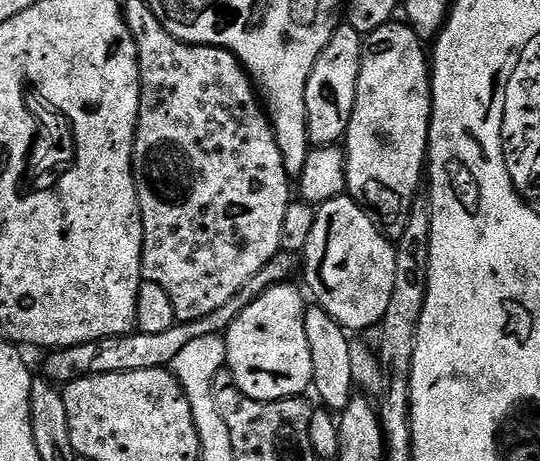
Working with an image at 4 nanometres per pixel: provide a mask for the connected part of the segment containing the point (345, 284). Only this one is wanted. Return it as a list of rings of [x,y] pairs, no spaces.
[[[344,196],[341,198],[334,198],[329,200],[324,206],[318,207],[315,212],[315,223],[313,224],[313,233],[309,236],[309,244],[305,251],[305,257],[307,259],[302,259],[301,270],[307,273],[307,286],[306,289],[309,291],[311,289],[311,294],[316,303],[323,307],[325,312],[329,312],[329,316],[333,316],[333,320],[339,323],[344,330],[348,332],[354,332],[354,330],[367,330],[370,326],[378,327],[383,321],[386,310],[389,309],[389,299],[393,297],[393,284],[397,281],[397,256],[395,255],[397,246],[392,239],[388,238],[386,234],[383,233],[379,228],[378,222],[363,209],[362,206],[358,206],[355,203],[354,198],[350,196]]]

